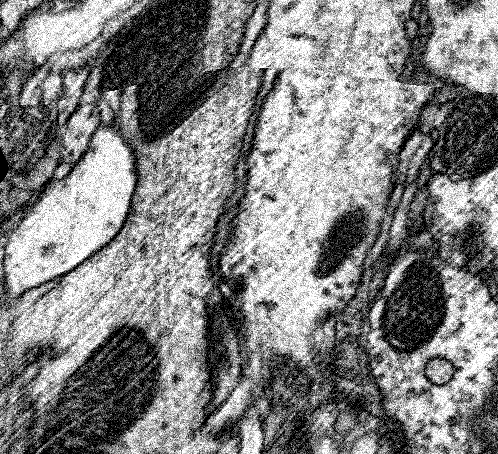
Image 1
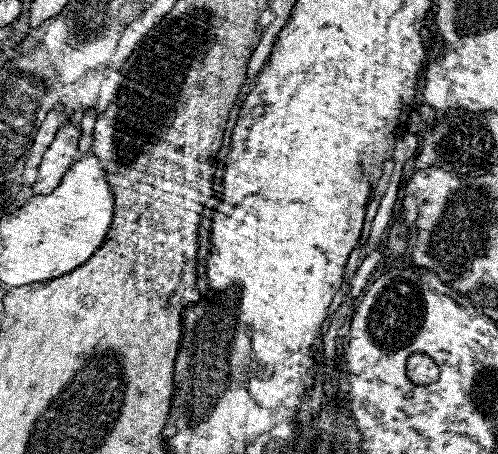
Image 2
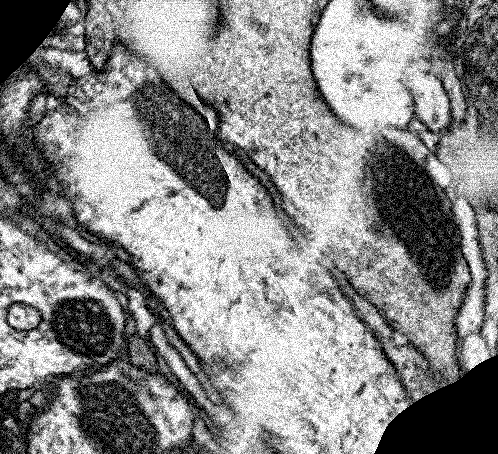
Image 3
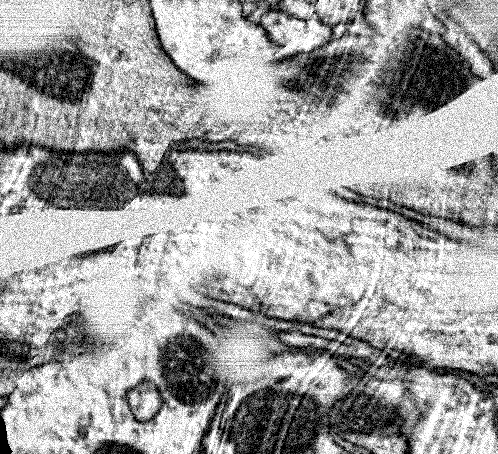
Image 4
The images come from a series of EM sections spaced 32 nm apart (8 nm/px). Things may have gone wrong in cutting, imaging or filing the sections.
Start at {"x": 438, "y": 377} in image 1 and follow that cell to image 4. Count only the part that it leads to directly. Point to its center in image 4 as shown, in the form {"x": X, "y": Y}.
{"x": 143, "y": 402}

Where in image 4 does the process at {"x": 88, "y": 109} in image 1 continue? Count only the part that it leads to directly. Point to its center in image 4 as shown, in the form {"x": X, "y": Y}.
{"x": 335, "y": 7}

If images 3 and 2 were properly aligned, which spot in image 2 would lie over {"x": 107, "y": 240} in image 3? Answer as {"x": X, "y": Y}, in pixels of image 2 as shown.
{"x": 318, "y": 350}

